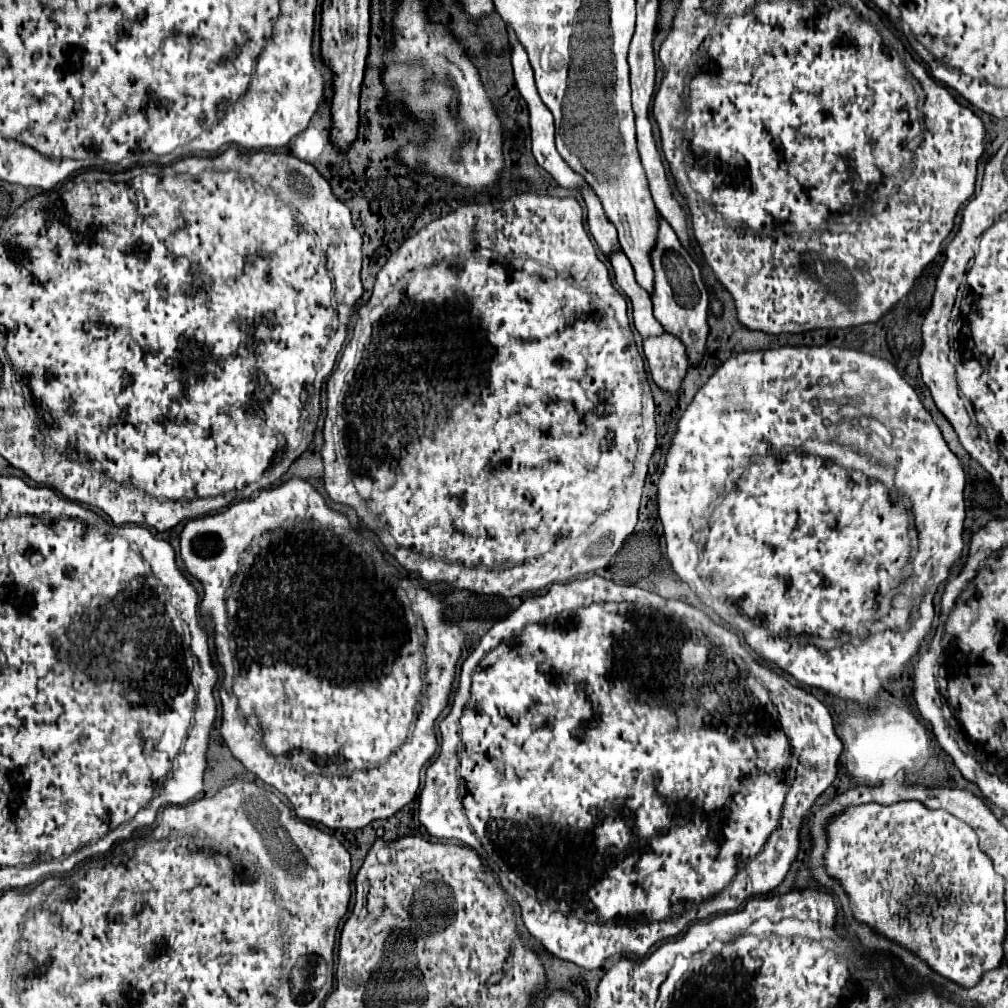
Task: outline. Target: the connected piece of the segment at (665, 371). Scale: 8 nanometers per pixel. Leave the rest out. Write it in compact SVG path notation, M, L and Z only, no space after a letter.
M664 333L660 337L650 337L644 341L644 355L650 379L662 391L676 393L688 371L684 345L670 333Z

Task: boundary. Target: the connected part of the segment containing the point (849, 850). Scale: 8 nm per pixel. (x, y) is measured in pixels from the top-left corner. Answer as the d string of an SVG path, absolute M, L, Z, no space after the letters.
M902 801L902 803L894 803L894 805L880 805L880 803L868 803L868 805L858 805L858 807L848 807L846 811L842 811L840 815L836 815L830 825L828 825L828 851L826 851L826 869L832 877L842 881L844 891L850 895L852 901L852 909L854 909L854 917L866 925L870 925L874 931L878 931L880 935L894 939L896 943L906 945L908 949L912 949L918 957L922 957L936 973L940 973L942 977L962 985L962 987L972 987L980 981L984 971L996 969L1004 957L1002 951L1002 941L1006 937L1006 907L1004 907L1004 879L994 871L992 861L988 859L988 855L984 851L980 851L978 847L978 837L976 833L960 819L952 817L948 811L932 811L928 807L924 807L918 801Z

